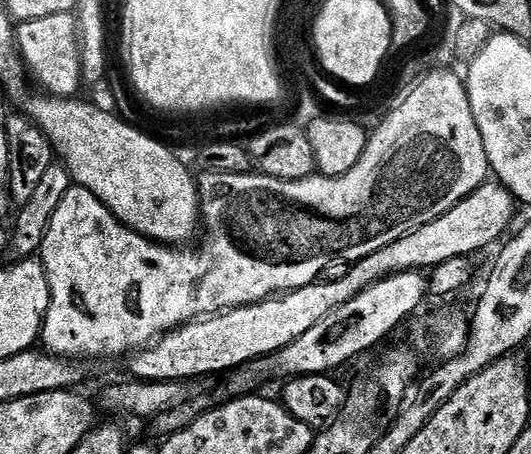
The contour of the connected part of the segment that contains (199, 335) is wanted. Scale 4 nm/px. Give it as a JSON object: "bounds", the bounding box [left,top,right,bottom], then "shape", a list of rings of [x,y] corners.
{"bounds":[127,182,515,381],"shape":[[[497,182],[480,184],[467,198],[439,218],[419,226],[411,234],[375,250],[367,258],[356,261],[349,273],[333,282],[314,282],[296,288],[293,292],[278,294],[258,304],[228,308],[211,316],[190,320],[180,328],[165,333],[152,346],[146,346],[130,355],[127,363],[136,379],[192,381],[192,376],[211,376],[215,372],[228,373],[262,356],[271,356],[283,350],[295,338],[307,334],[315,322],[327,318],[331,310],[339,310],[343,302],[351,302],[367,286],[397,272],[432,270],[451,258],[472,257],[489,245],[496,245],[513,220],[515,197],[508,188]]]}

